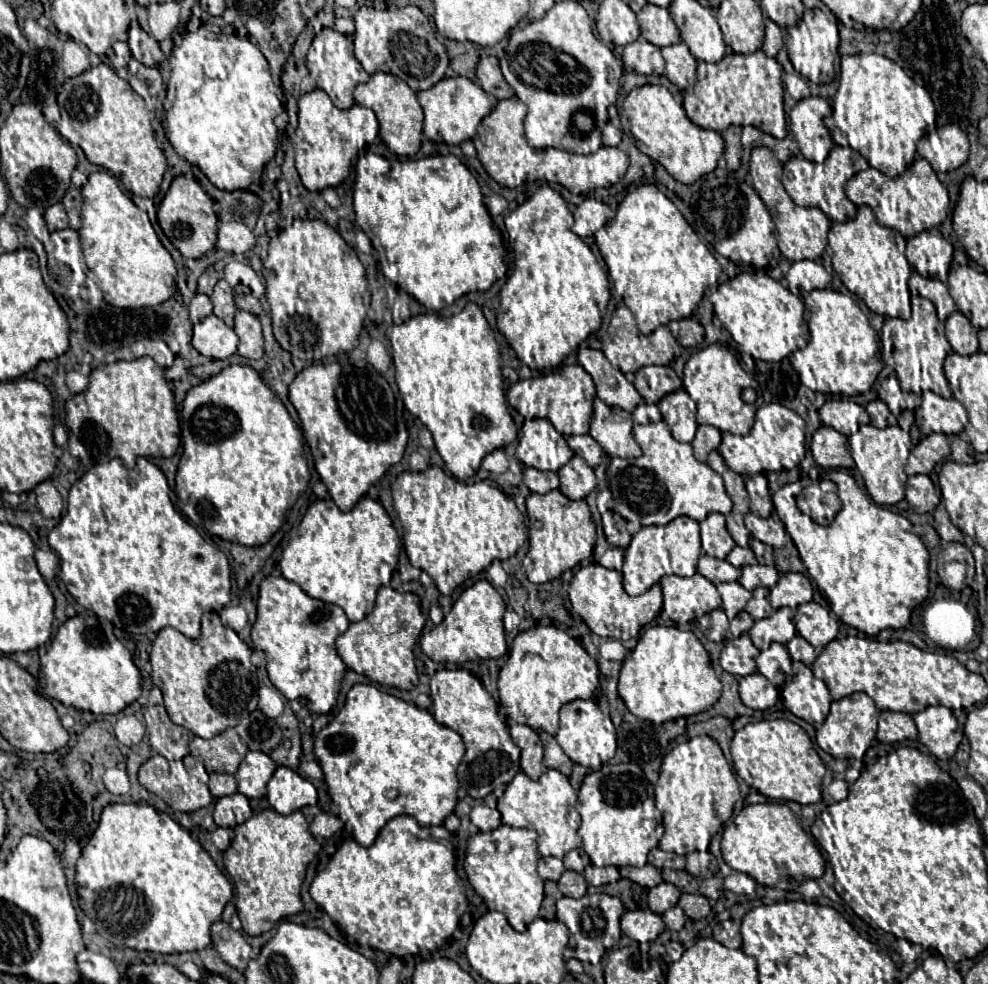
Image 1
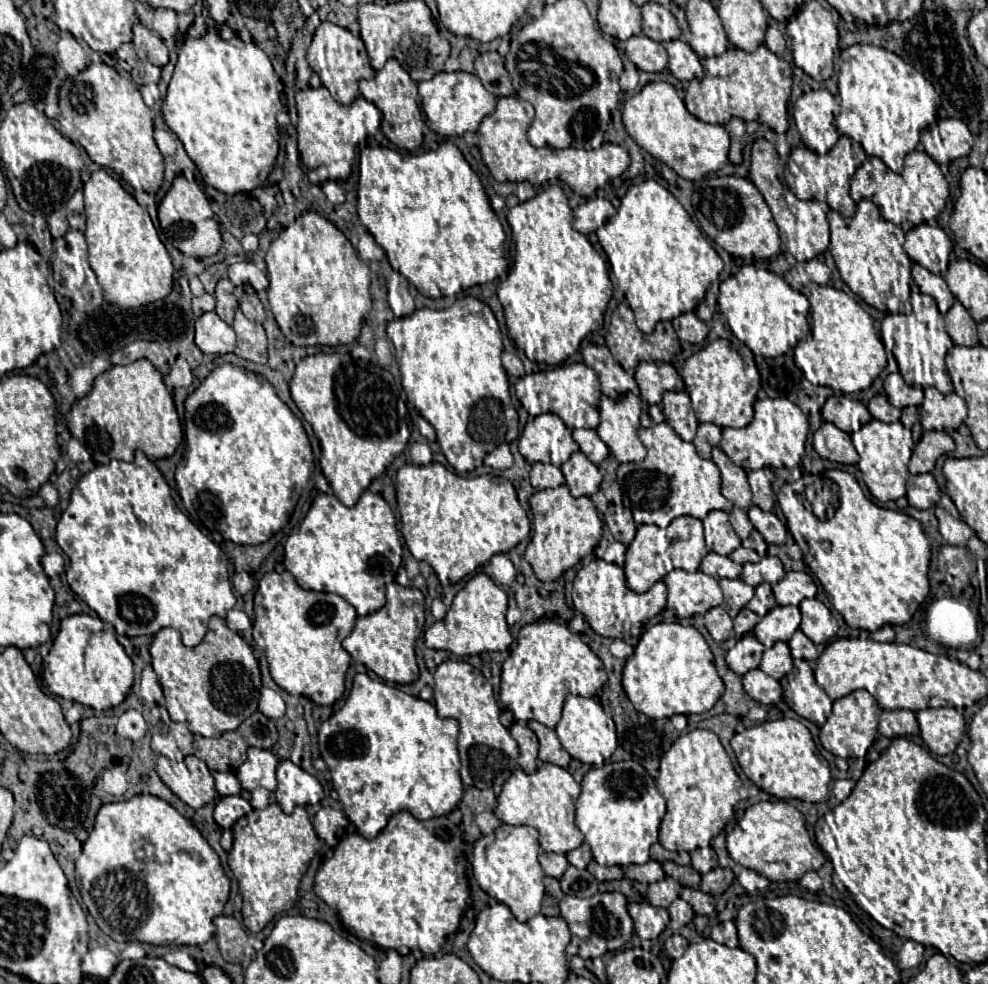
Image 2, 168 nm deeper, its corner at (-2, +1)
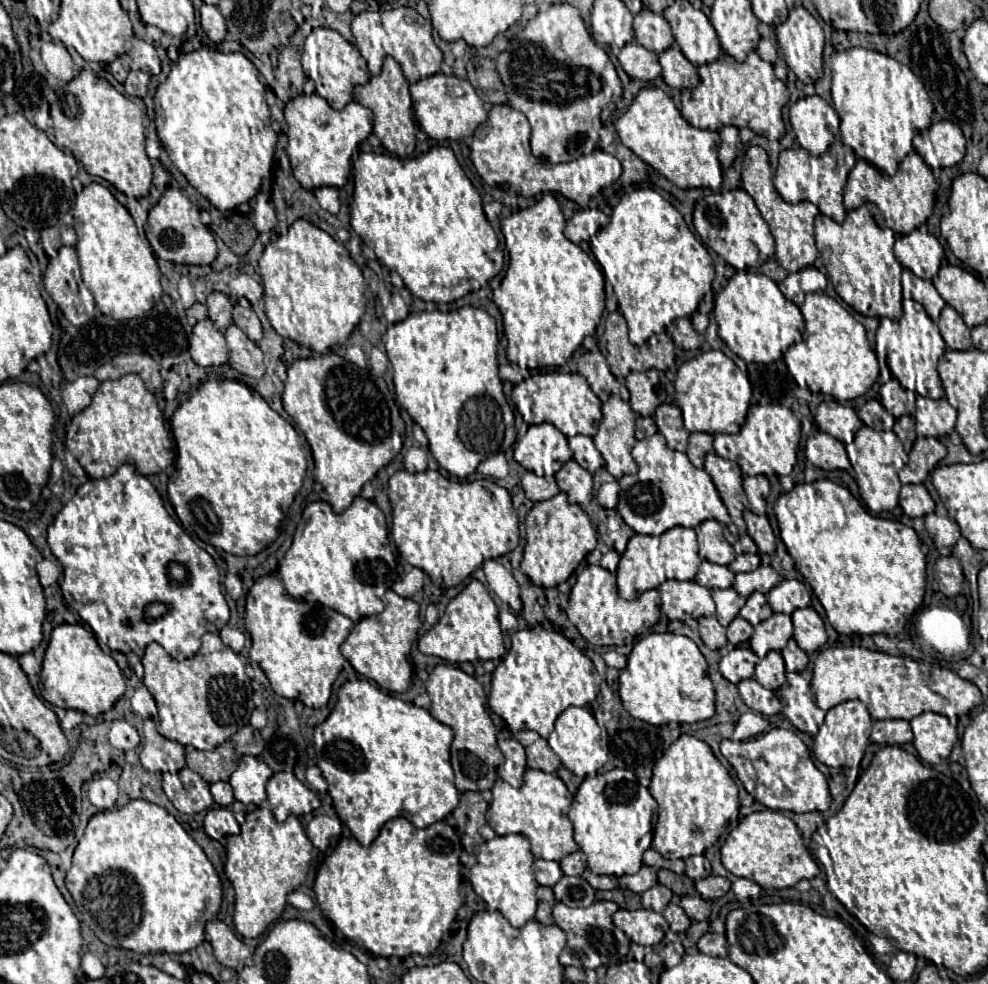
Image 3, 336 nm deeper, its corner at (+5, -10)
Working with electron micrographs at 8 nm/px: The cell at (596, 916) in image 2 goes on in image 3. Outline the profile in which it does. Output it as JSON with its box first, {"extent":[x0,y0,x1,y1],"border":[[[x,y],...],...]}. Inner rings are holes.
{"extent":[553,900,629,968],"border":[[[599,900],[587,908],[569,908],[557,902],[553,906],[553,918],[555,924],[567,934],[567,946],[559,956],[561,964],[575,968],[599,968],[621,962],[629,952],[629,938],[611,922],[611,914],[617,910],[619,906],[609,900]]]}

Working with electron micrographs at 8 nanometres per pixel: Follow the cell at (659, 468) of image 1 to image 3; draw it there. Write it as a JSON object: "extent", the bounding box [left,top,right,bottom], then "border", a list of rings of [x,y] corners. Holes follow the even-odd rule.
{"extent":[617,434,731,536],"border":[[[661,434],[639,440],[633,448],[633,460],[639,464],[639,472],[619,480],[621,494],[617,512],[637,534],[659,536],[669,528],[693,528],[709,518],[721,524],[731,522],[711,476],[703,468],[695,468],[683,452],[669,450]]]}

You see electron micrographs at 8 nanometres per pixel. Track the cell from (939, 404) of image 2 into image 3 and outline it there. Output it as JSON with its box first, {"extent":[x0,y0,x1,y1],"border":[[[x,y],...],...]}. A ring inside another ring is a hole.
{"extent":[913,396,957,438],"border":[[[917,396],[917,406],[913,417],[917,436],[941,438],[955,430],[957,410],[945,398],[933,400],[925,396]]]}

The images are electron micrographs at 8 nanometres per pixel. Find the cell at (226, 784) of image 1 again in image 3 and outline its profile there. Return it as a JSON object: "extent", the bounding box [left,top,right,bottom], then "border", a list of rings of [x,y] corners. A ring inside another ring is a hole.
{"extent":[211,782,233,806],"border":[[[215,782],[211,784],[211,794],[219,806],[231,806],[233,804],[233,788],[229,782]]]}

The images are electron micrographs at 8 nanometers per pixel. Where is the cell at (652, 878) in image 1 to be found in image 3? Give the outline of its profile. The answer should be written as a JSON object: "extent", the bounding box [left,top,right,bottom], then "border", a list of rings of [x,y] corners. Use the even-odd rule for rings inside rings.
{"extent":[619,866,657,894],"border":[[[643,866],[637,874],[633,876],[621,876],[619,878],[619,886],[631,892],[641,894],[643,890],[649,890],[651,886],[657,884],[657,870],[651,866]]]}

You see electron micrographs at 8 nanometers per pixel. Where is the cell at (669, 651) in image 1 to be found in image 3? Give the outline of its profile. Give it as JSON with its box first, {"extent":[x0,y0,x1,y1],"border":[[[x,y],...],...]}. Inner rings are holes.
{"extent":[619,632,715,726],"border":[[[653,632],[635,644],[625,670],[621,670],[619,694],[625,710],[633,718],[655,726],[669,722],[693,724],[715,714],[715,690],[707,674],[705,656],[693,640],[671,632]]]}

